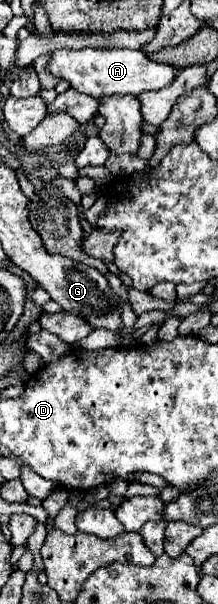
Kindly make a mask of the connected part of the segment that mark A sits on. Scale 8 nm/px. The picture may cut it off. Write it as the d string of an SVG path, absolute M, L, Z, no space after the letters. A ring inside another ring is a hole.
M60 48L50 54L46 70L70 84L70 88L88 94L92 98L102 98L110 94L132 94L136 96L138 92L144 90L158 90L174 78L178 72L176 68L170 68L168 64L158 64L150 60L144 52L140 50L102 50L102 48L80 48L80 50L68 50Z

